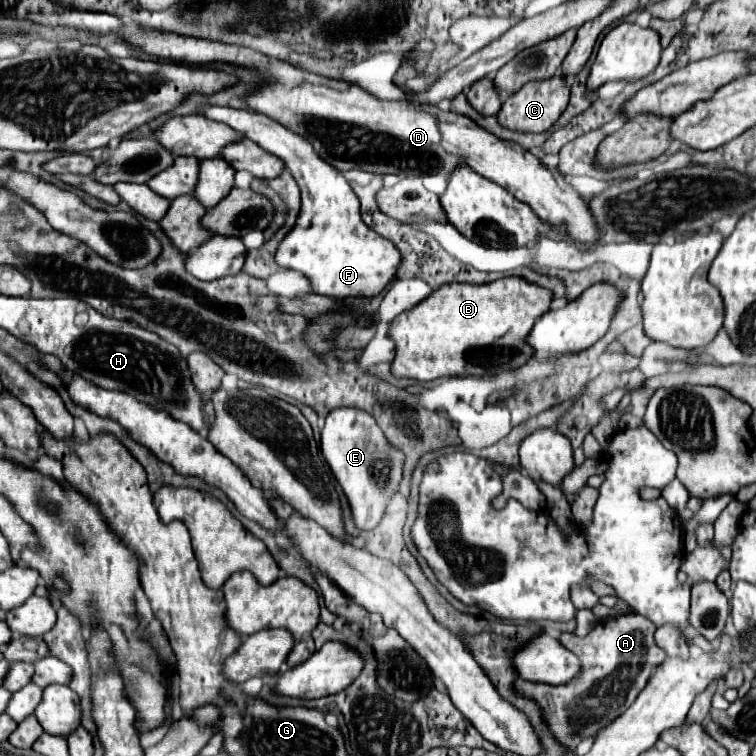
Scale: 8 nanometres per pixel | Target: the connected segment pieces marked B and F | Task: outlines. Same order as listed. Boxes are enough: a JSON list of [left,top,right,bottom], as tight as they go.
[[390,277,554,381],[200,107,402,299]]

